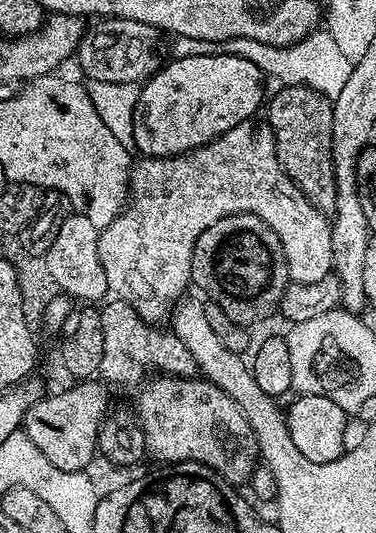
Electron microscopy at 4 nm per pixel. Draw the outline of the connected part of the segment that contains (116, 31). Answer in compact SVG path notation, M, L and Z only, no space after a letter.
M107 18L84 31L77 47L75 62L94 83L141 84L153 77L163 65L161 38L156 26L139 24L126 18Z

